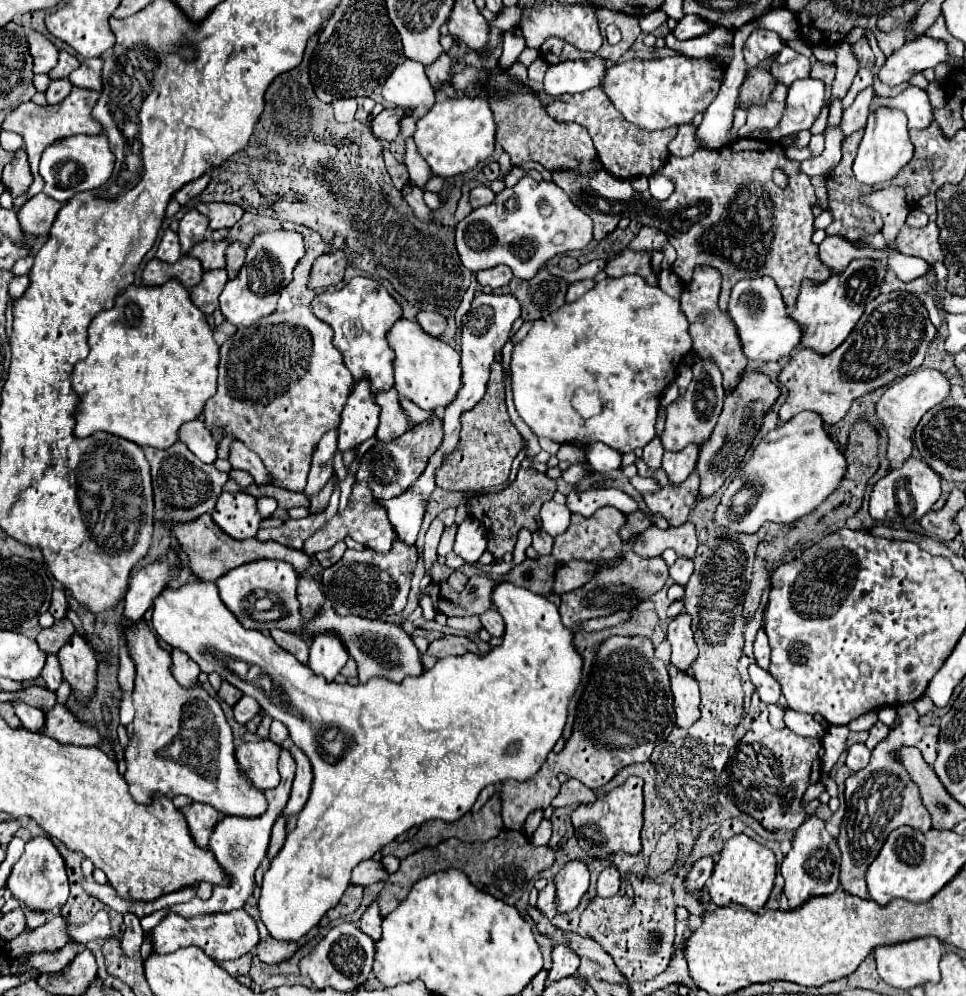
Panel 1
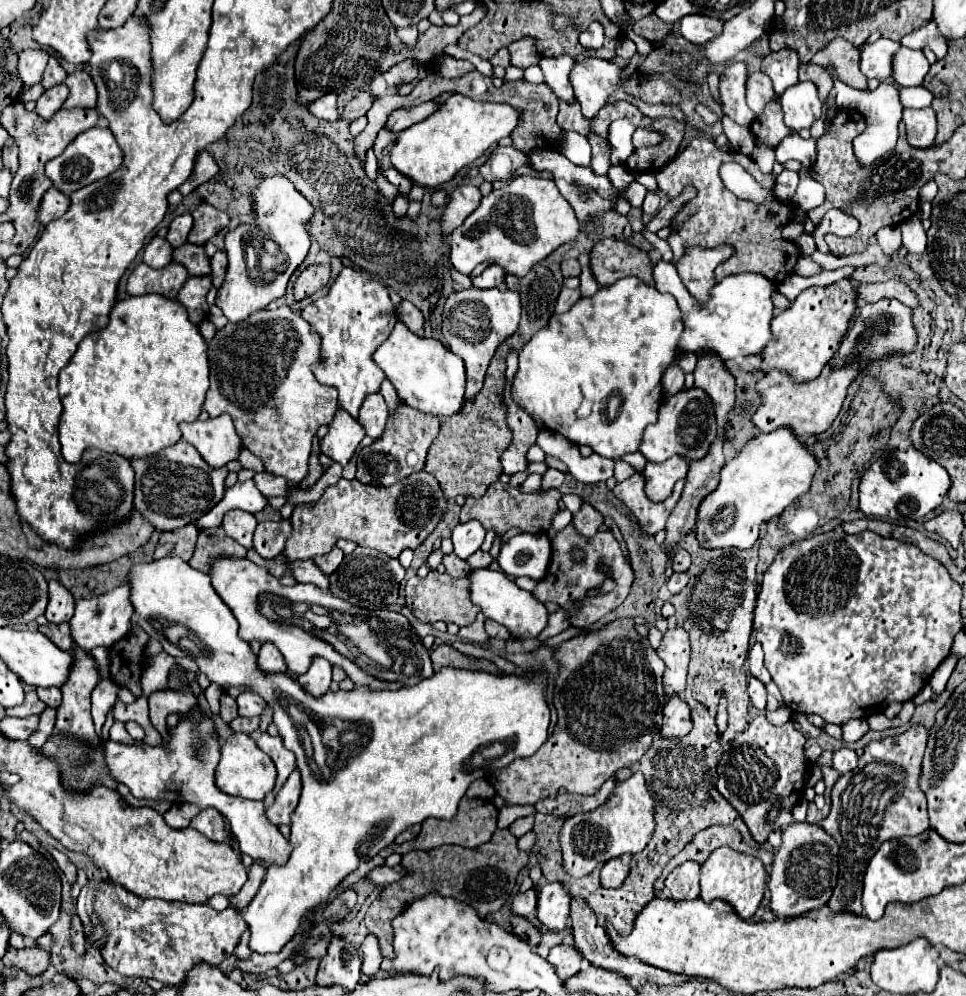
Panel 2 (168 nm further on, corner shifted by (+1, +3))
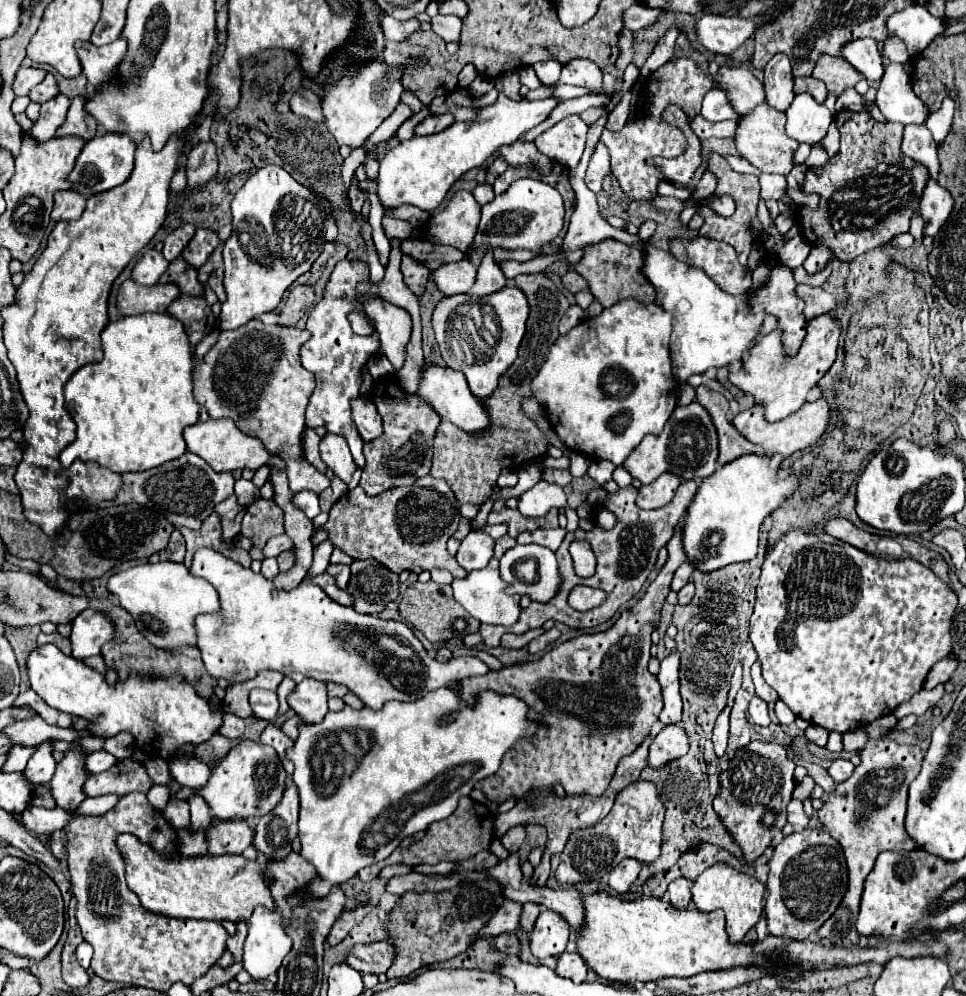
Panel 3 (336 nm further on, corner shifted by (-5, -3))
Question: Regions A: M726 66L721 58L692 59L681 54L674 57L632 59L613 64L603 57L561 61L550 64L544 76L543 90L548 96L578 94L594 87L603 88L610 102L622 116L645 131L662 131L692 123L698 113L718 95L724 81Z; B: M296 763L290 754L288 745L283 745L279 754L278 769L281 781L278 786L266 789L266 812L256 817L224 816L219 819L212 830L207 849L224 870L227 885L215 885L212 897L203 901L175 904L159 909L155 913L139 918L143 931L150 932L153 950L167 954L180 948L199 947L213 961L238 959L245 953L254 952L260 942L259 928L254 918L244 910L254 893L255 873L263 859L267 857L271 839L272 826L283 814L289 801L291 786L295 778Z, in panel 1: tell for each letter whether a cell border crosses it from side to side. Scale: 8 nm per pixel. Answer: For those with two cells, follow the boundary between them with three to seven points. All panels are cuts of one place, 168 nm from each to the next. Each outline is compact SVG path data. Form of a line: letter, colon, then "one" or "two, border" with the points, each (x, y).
A: two, border (612, 63), (602, 79), (603, 87)
B: two, border (243, 909), (235, 908), (193, 918), (170, 912), (150, 932)

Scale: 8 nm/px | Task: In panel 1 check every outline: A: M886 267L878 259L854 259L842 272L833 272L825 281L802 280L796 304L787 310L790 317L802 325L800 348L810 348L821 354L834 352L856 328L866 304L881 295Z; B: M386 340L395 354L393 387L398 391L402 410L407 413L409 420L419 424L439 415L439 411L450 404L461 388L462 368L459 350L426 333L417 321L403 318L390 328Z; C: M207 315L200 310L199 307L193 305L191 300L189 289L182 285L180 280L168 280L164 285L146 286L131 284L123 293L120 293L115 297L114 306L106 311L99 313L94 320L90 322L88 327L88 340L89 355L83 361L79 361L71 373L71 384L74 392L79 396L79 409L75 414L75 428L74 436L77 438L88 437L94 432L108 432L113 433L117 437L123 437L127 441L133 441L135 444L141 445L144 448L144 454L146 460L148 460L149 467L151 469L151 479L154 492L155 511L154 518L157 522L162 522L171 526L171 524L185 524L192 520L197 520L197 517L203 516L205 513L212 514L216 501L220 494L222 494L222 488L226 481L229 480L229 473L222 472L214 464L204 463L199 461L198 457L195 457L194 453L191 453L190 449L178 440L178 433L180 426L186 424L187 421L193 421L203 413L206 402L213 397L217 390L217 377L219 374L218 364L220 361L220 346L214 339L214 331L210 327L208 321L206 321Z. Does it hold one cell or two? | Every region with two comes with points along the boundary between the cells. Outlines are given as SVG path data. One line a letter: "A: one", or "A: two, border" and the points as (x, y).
A: one
B: two, border (401, 398), (405, 397), (421, 408), (436, 409), (438, 411)
C: two, border (177, 440), (166, 448), (155, 448), (148, 445), (143, 447)

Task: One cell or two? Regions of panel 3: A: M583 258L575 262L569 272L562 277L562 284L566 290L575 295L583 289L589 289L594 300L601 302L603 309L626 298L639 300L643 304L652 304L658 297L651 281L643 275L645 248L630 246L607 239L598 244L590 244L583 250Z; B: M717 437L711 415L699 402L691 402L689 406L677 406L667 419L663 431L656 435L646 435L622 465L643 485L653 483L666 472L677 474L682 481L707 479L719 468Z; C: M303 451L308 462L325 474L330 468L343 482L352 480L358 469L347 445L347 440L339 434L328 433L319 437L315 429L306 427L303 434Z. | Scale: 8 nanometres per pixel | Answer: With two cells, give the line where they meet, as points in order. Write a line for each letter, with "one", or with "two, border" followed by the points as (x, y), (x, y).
A: two, border (572, 266), (587, 282), (588, 288)
B: one
C: two, border (322, 437), (319, 442), (319, 454), (322, 461), (328, 467)

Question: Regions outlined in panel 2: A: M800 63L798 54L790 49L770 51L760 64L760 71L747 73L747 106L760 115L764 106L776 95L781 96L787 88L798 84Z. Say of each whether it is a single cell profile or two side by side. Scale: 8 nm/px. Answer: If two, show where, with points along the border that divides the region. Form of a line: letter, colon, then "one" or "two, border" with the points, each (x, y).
A: two, border (759, 71), (762, 71), (770, 79), (772, 89), (776, 94)

